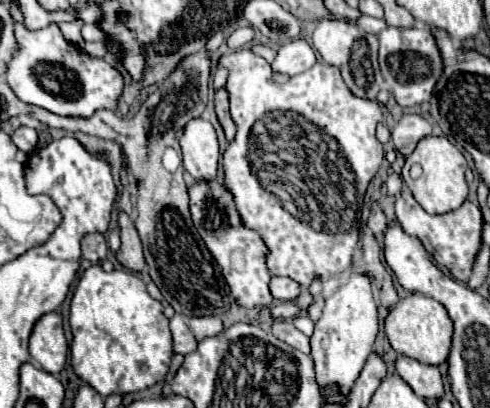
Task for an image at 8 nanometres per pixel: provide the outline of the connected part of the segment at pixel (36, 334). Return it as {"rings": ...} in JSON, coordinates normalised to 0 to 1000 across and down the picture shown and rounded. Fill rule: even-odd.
{"rings":[[[116,762],[92,767],[76,797],[67,797],[67,816],[59,826],[59,865],[63,880],[76,885],[92,909],[120,914],[137,880],[137,836],[129,821],[124,772]]]}

